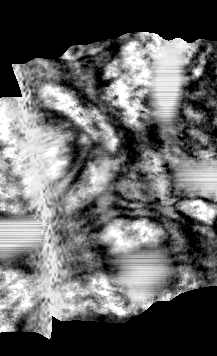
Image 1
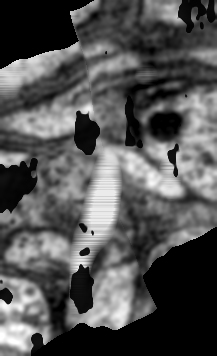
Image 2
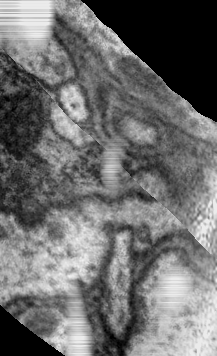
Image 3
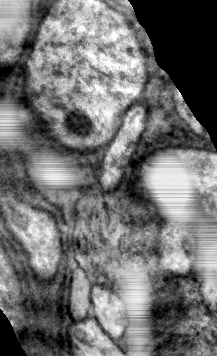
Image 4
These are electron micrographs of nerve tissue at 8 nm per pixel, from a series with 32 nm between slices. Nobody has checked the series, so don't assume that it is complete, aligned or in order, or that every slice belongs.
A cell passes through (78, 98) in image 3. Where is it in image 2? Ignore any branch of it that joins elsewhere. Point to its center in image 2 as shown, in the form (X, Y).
(1, 159)

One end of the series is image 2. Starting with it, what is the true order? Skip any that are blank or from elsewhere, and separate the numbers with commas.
2, 4, 1, 3

